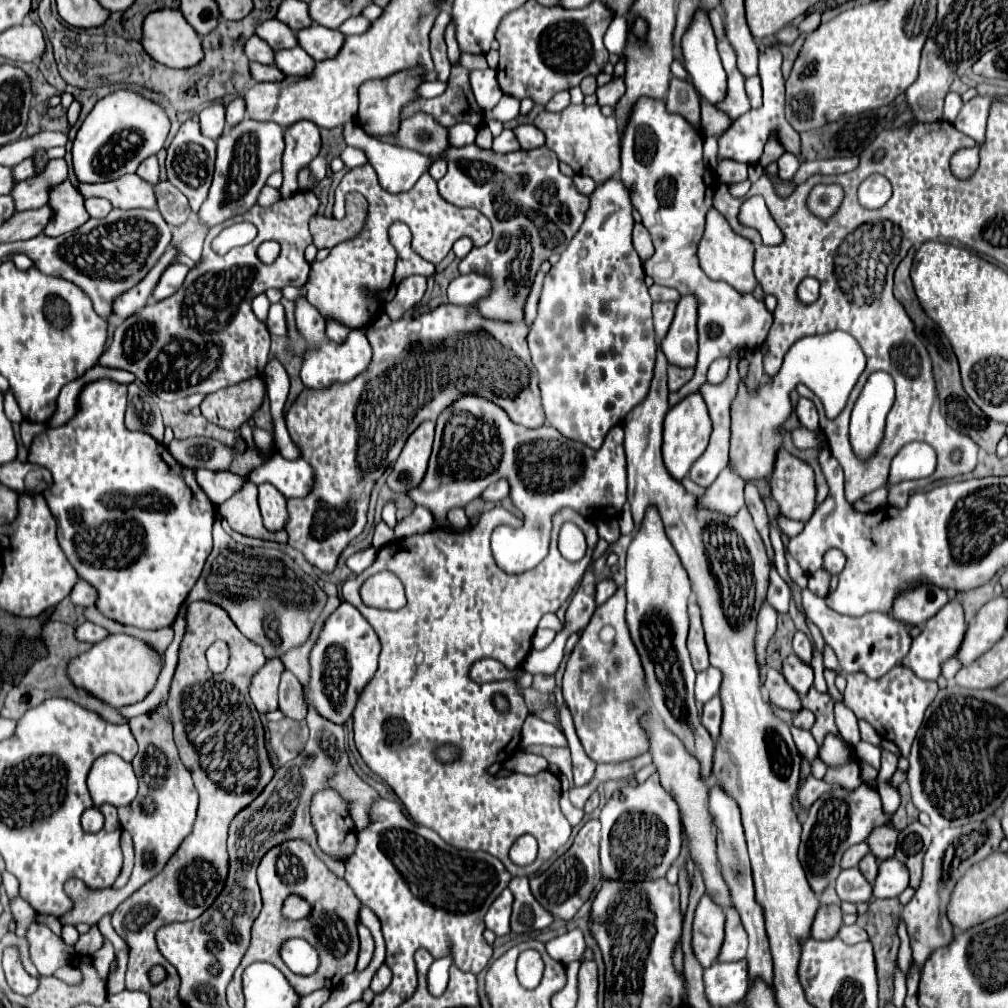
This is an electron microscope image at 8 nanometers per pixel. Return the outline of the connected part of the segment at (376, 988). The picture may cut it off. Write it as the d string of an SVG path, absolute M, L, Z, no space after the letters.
M383 964L377 974L373 974L373 980L371 980L371 990L378 994L385 990L391 982L391 970Z

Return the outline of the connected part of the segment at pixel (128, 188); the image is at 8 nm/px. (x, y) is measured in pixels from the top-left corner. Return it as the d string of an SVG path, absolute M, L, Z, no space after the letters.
M125 174L117 180L101 182L101 184L81 184L79 190L85 198L91 198L91 196L107 198L113 204L113 208L129 210L129 208L155 208L157 206L153 186L141 180L137 174Z

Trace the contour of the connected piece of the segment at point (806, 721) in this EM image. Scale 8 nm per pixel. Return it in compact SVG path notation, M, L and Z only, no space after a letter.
M803 708L801 712L797 712L795 718L793 718L793 726L797 726L797 728L805 728L805 730L811 730L813 722L815 722L813 712L811 712L811 710L805 710L805 708Z

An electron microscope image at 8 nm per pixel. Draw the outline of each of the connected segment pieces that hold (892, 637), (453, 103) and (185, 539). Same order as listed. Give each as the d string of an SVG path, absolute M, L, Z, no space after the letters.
M807 588L803 590L803 608L807 612L807 618L813 620L815 626L819 626L823 640L835 650L839 658L839 668L845 674L863 670L865 674L869 674L869 678L881 678L895 664L899 664L909 652L909 646L911 646L909 626L905 626L903 622L897 622L891 614L873 612L861 618L849 618L849 616L837 614L831 608L827 608L825 600L815 596Z
M461 54L459 66L451 70L449 86L445 94L431 100L415 100L403 114L403 118L411 116L417 110L433 114L443 126L453 126L459 122L471 122L477 126L481 122L481 108L473 100L473 92L469 88L469 72L475 68L487 68L487 60L483 54Z
M99 380L99 382L93 382L93 384L85 386L83 392L81 392L81 398L79 398L79 412L75 414L75 418L71 418L67 424L63 424L59 428L41 432L29 448L29 462L45 466L53 474L53 486L47 488L43 492L43 496L49 504L51 514L57 520L57 526L59 526L57 538L59 538L59 544L61 544L67 560L73 564L79 578L93 584L99 592L97 608L107 618L113 618L121 624L131 624L131 626L137 626L137 628L157 630L157 628L171 626L175 622L181 604L185 602L189 590L195 586L195 582L197 582L197 578L203 570L203 564L205 564L207 556L211 554L211 528L213 528L213 522L215 522L215 506L207 498L203 488L197 484L195 468L181 466L181 462L177 462L173 458L173 454L169 454L169 450L163 444L159 444L155 438L151 438L149 434L129 432L125 428L125 424L123 424L125 404L127 404L127 386L125 384L117 384L117 382L111 382L111 380Z

